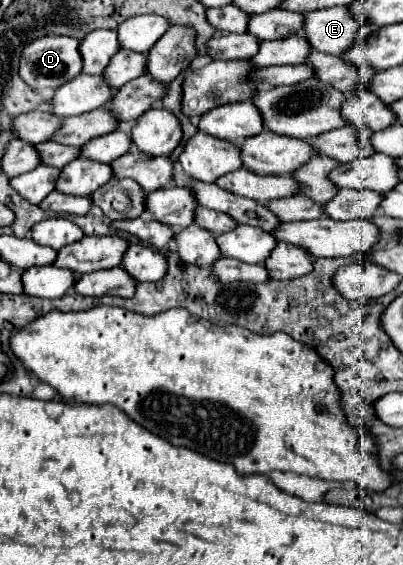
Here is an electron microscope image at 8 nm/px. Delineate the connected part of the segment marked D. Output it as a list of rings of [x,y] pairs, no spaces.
[[[38,37],[34,39],[30,45],[26,45],[26,49],[20,53],[20,77],[22,81],[36,89],[36,87],[44,87],[44,89],[56,89],[60,87],[64,81],[74,79],[78,73],[82,71],[82,57],[78,53],[78,39],[72,37]]]

